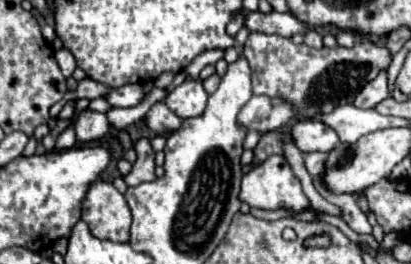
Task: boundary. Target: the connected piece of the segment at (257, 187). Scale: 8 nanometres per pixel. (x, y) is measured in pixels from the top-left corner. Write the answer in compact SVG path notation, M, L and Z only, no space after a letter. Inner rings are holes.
M281 154L269 156L263 164L255 166L249 174L243 176L241 182L241 194L239 198L247 202L251 208L265 208L265 210L277 210L277 208L287 208L287 210L307 210L309 208L309 198L301 190L301 182L295 178L289 162Z

